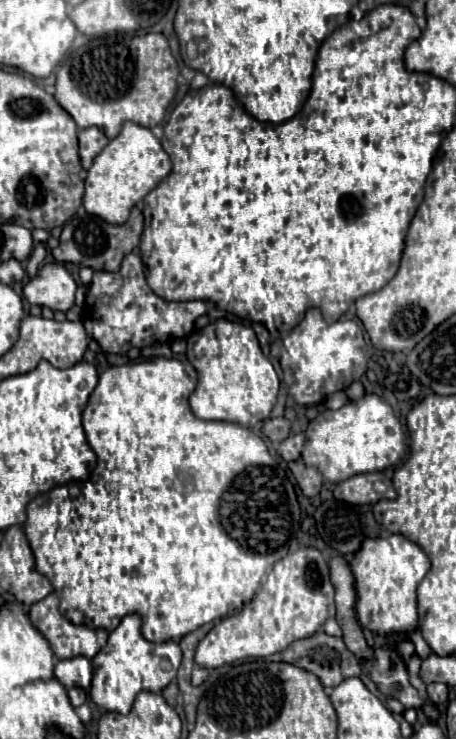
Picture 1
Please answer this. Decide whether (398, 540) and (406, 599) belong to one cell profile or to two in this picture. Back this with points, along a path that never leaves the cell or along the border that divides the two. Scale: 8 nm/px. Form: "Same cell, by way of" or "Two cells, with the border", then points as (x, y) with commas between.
Same cell, by way of (399, 565), (408, 579)

